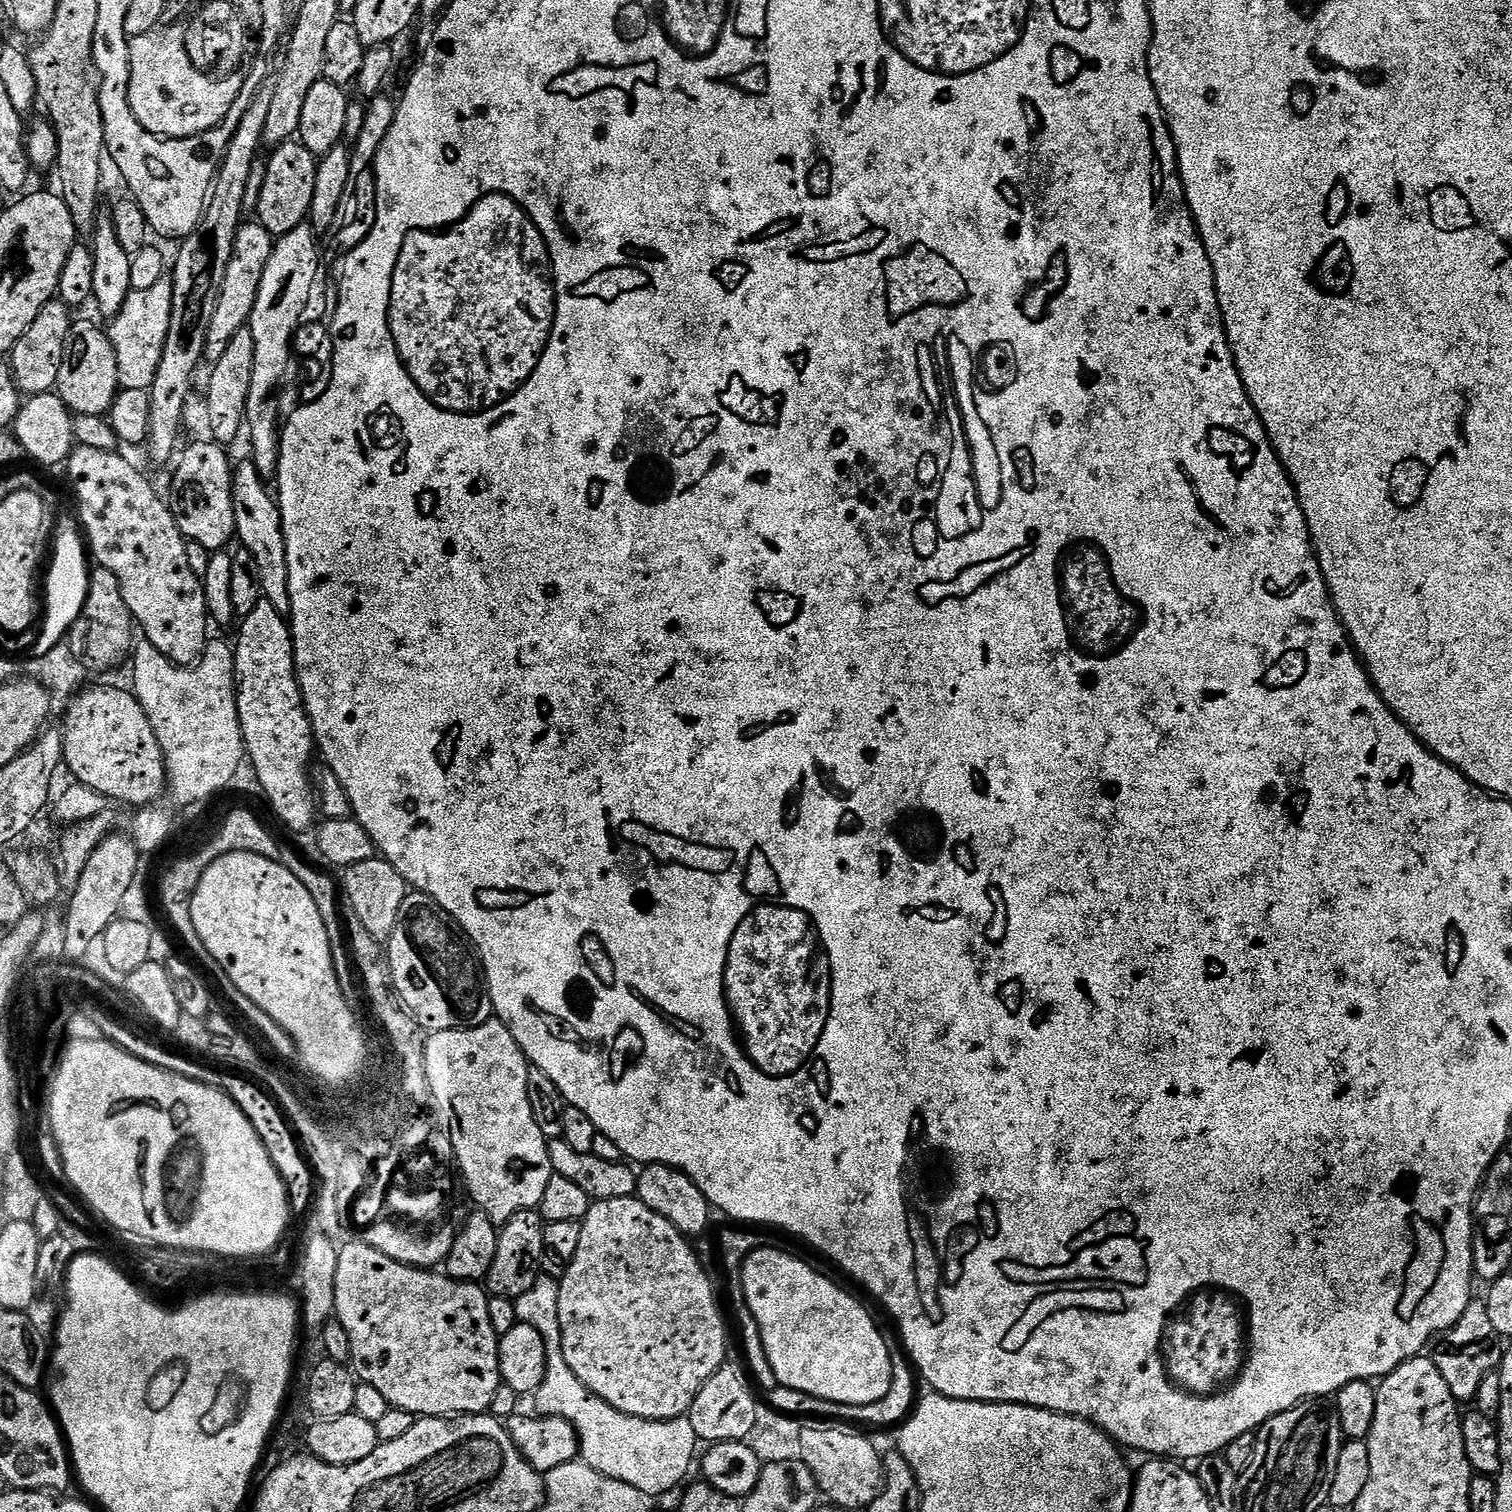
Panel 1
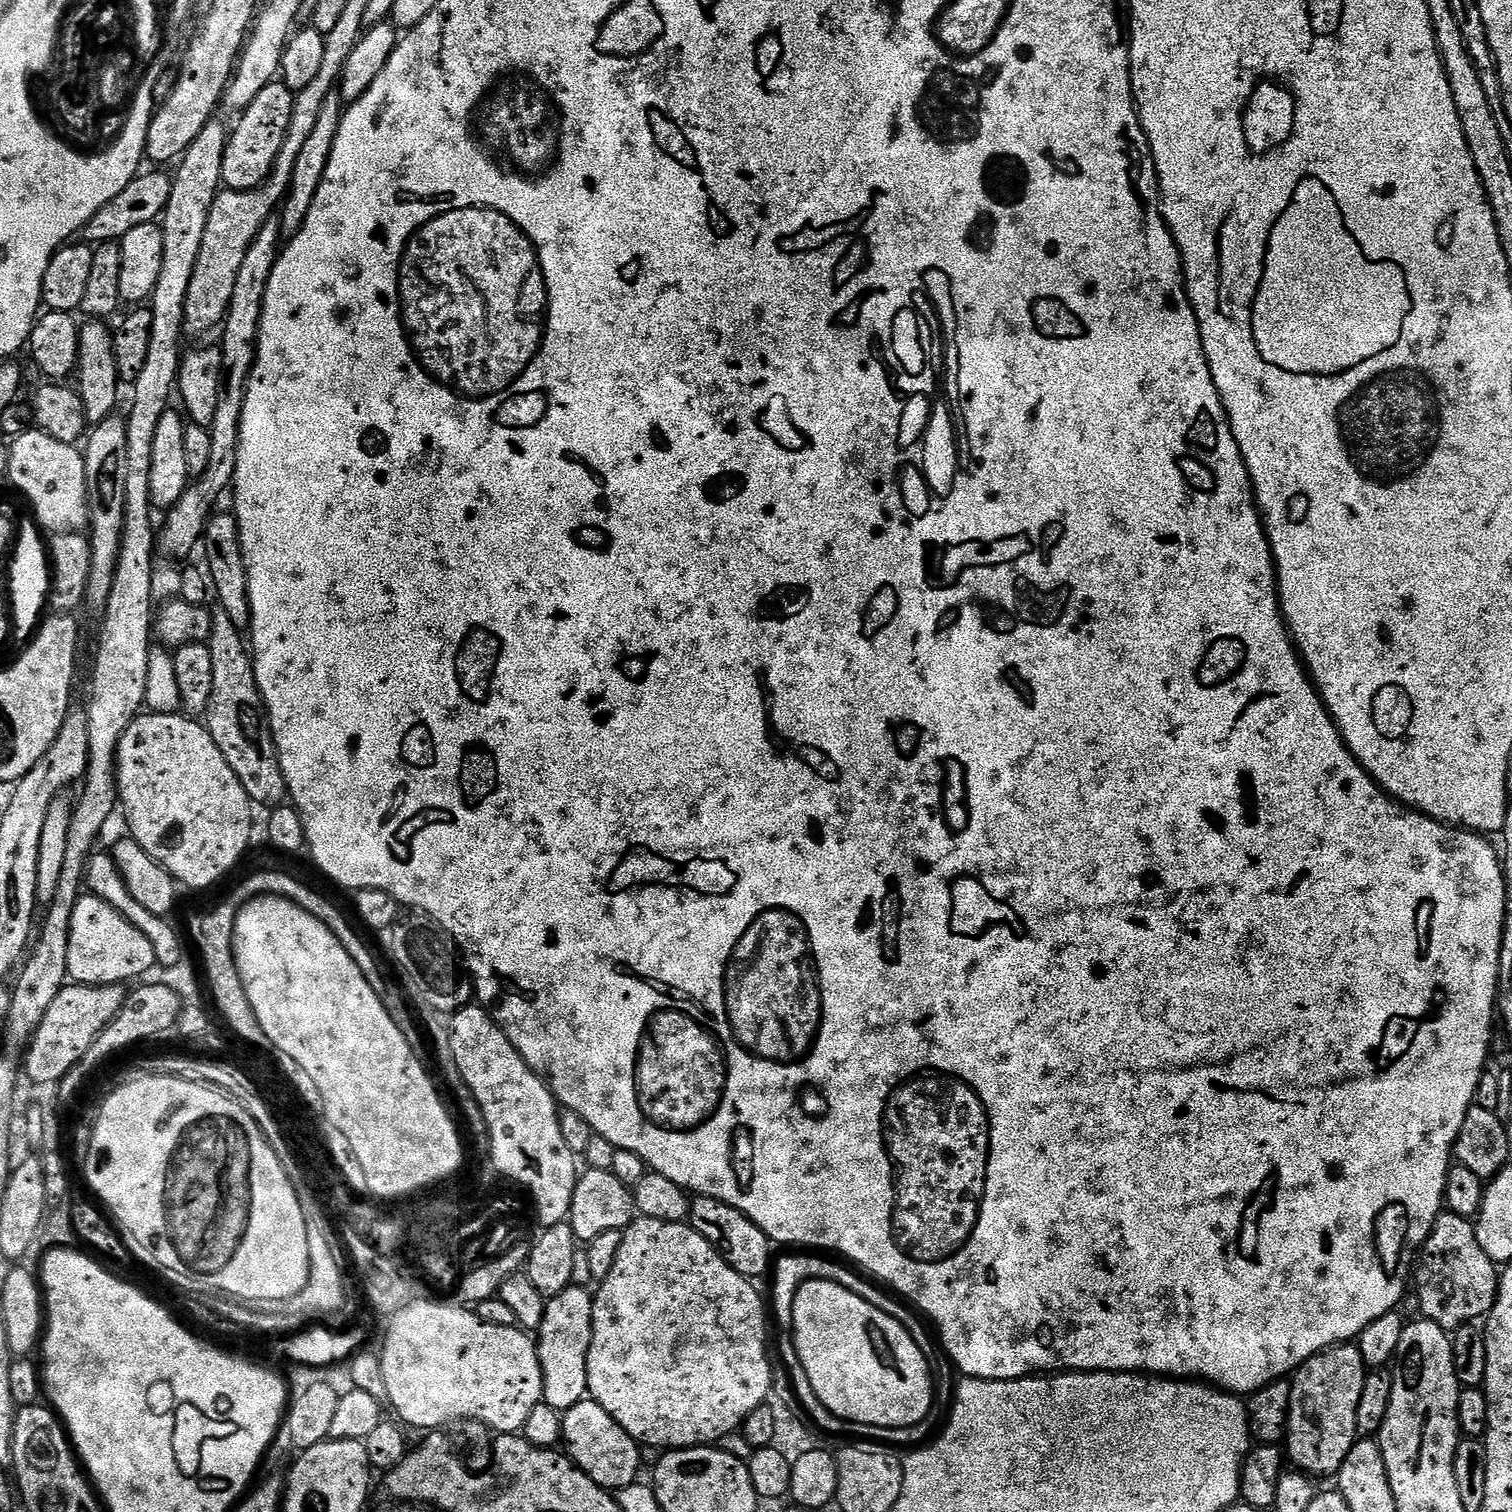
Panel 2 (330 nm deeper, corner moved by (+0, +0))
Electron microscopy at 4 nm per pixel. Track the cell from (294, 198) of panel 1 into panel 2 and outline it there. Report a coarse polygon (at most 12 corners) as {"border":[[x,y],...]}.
{"border":[[265,86],[235,121],[222,184],[249,192],[272,175],[294,92]]}

